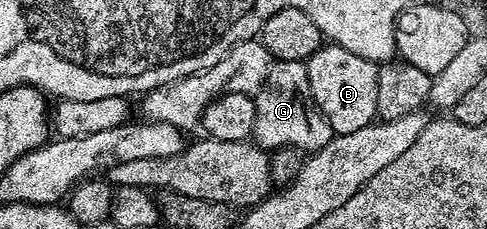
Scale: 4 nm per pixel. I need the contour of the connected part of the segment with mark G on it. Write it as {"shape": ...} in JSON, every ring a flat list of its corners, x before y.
{"shape":[[280,62,271,65,264,84,253,95,256,108,253,141,267,152,291,146,303,152,318,151,329,141,335,132,324,120,324,116,314,104,314,97,308,88,308,72,305,62]]}

